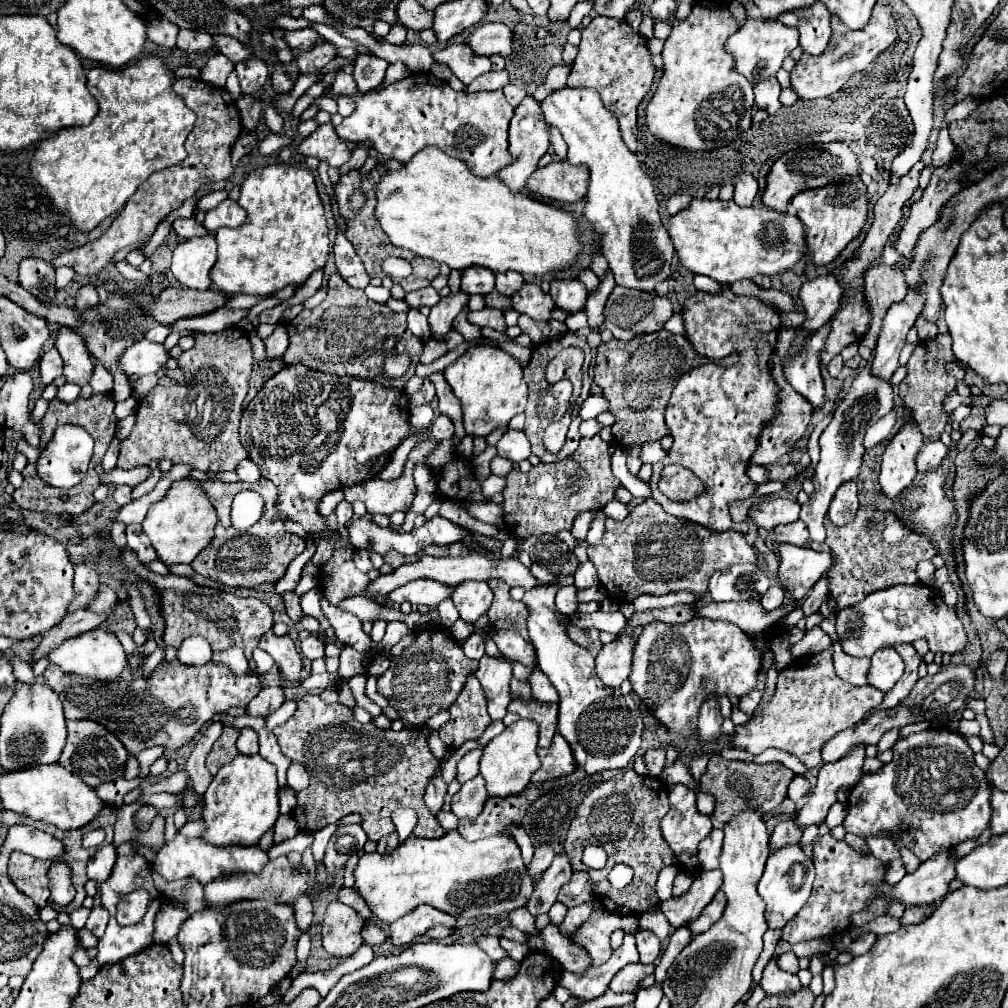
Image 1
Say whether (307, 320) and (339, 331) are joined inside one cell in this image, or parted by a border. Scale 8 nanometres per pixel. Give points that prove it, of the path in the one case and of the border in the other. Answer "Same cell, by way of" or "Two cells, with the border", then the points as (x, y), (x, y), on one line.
Same cell, by way of (323, 325)

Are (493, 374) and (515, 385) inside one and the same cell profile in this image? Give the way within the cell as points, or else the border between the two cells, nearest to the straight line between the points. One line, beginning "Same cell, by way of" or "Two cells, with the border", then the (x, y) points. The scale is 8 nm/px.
Same cell, by way of (503, 381)

